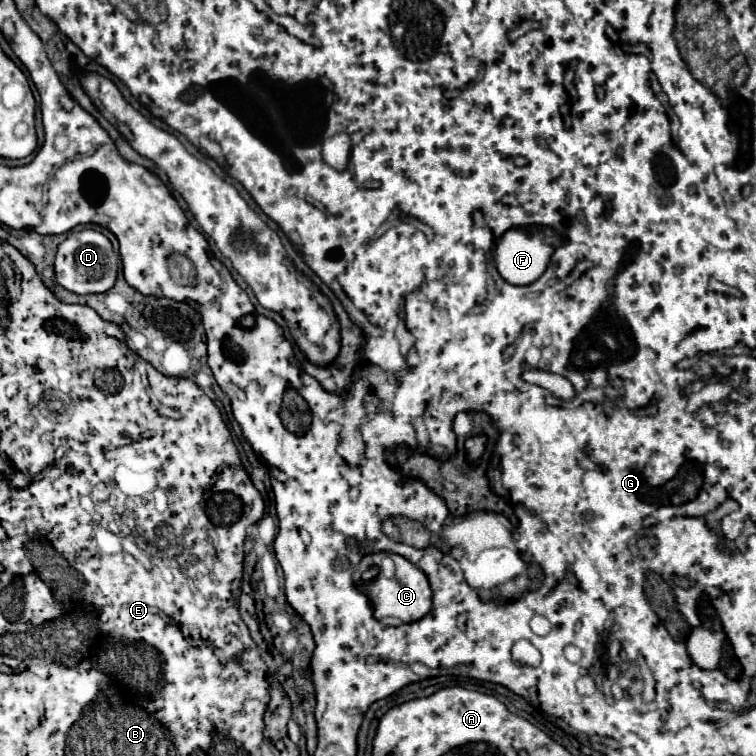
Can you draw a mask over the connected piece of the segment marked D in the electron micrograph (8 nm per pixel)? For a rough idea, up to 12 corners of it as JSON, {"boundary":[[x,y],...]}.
{"boundary":[[104,233],[58,245],[56,283],[78,295],[116,283],[118,255]]}

